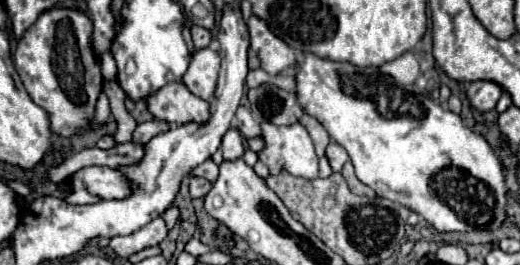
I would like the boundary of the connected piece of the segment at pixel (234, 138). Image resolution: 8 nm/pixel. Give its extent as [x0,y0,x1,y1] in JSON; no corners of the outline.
[222,127,244,161]

